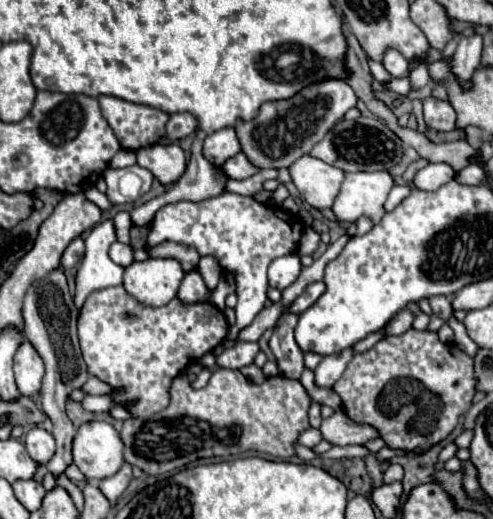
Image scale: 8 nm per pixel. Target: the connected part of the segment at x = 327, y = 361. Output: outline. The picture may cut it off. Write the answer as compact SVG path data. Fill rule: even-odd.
M349 348L349 350L341 350L337 356L329 356L329 358L323 358L321 364L317 366L317 372L315 372L315 382L317 386L325 386L325 388L331 388L337 378L341 378L341 374L345 372L347 364L351 362L355 350Z

